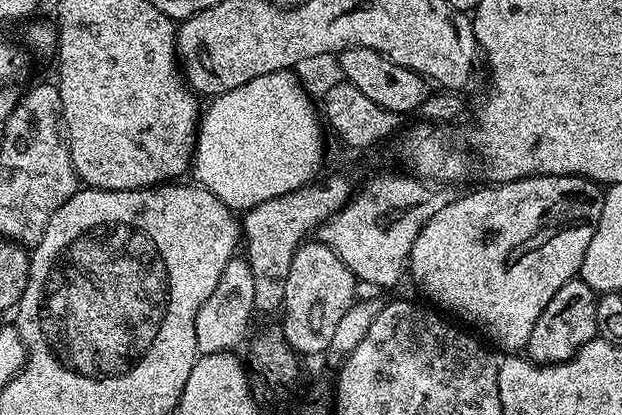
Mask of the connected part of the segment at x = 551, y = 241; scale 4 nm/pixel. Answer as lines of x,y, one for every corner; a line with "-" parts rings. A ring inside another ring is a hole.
538,176
537,178
519,178
513,182
484,184
481,190
476,190
473,194
456,196
421,228
407,258
410,278
412,274
413,280
420,285
421,292
429,298
425,298
429,303
435,304
441,311
447,312
449,315
457,314
457,316
452,316
469,327
477,326
477,328
472,328
479,331
485,339
493,338
502,349
508,350
504,352
523,351
530,340
530,332
534,332
534,324
538,324
538,316
542,316
542,308
546,308
546,304
550,304
554,292
558,292
558,288
562,288
562,284
566,284
571,278
579,275
580,265
586,256
586,248
590,248
590,240
594,240
594,232
598,228
598,220
602,216
603,203
604,190
588,178
579,178
578,176

